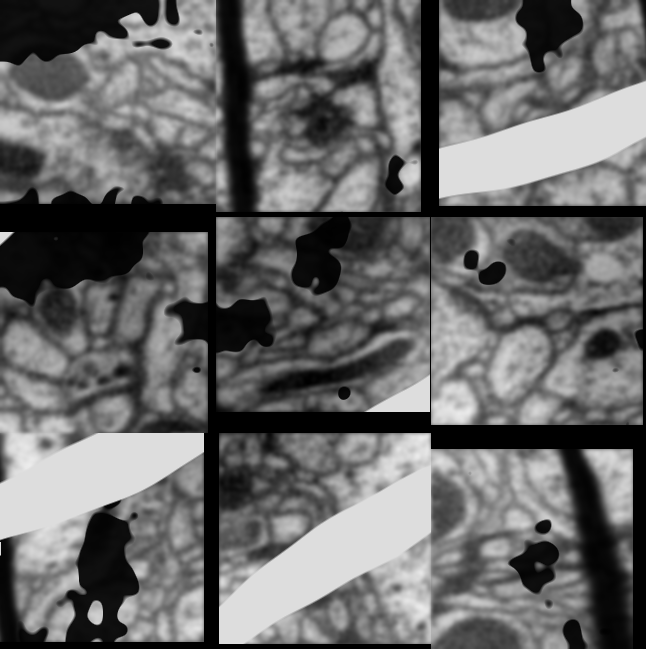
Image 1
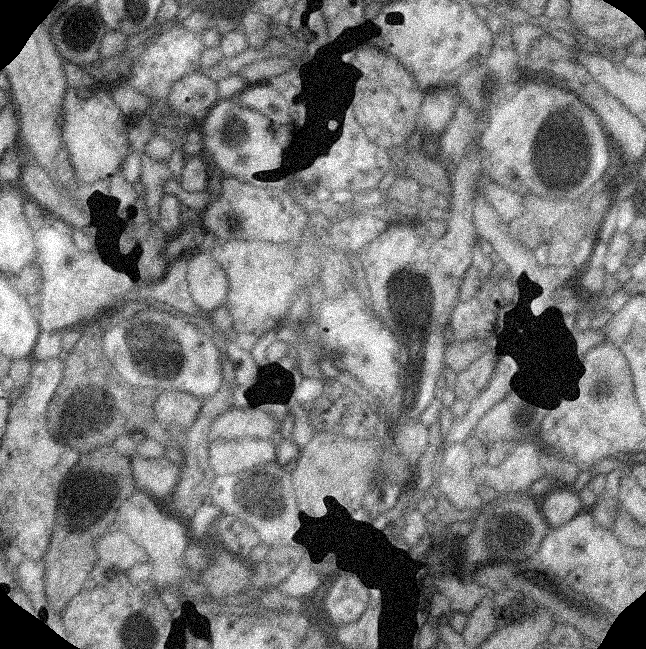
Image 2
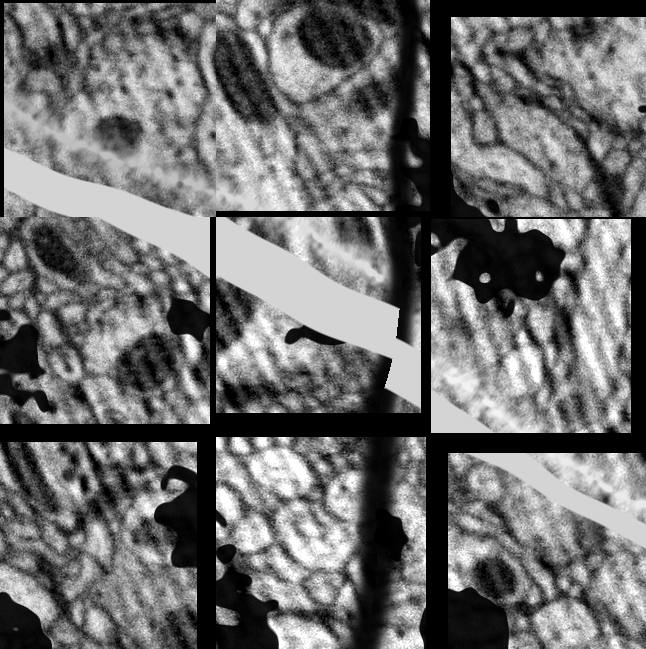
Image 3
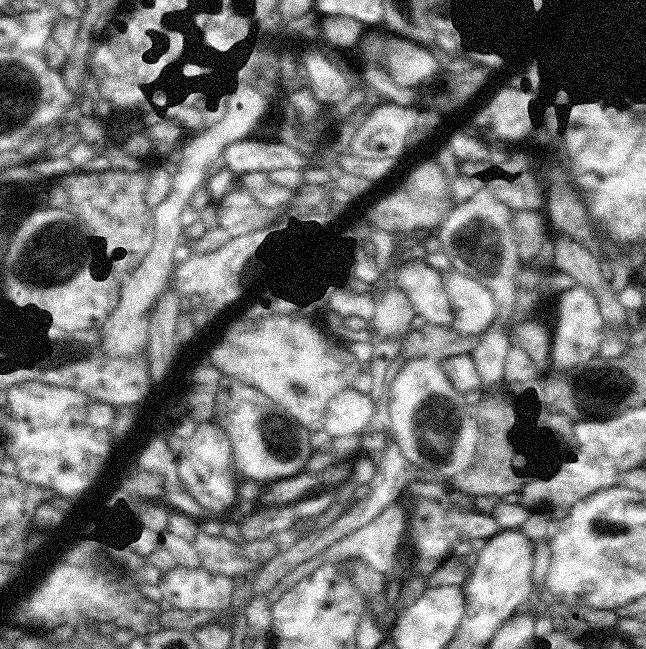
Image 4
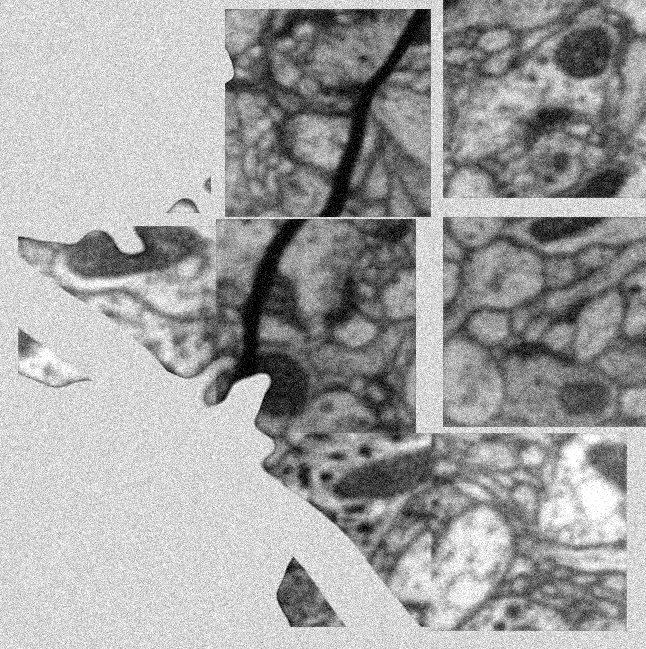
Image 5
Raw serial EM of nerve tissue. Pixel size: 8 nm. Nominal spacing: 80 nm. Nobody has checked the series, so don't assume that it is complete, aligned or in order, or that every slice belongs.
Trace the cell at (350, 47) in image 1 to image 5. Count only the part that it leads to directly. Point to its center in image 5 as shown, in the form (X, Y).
(353, 331)

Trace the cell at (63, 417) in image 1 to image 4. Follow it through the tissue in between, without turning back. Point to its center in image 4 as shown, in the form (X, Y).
(461, 370)

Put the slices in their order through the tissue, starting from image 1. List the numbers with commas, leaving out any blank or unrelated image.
1, 2, 4, 3, 5

